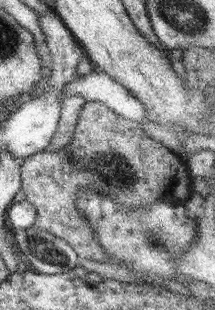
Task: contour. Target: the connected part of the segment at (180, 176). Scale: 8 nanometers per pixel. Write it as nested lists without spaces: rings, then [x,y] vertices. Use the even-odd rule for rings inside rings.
[[[89,100],[83,104],[73,136],[61,150],[45,150],[31,154],[20,161],[19,167],[21,167],[21,190],[25,193],[25,199],[37,210],[34,227],[65,240],[81,259],[109,263],[109,255],[98,242],[90,219],[78,208],[77,192],[81,188],[109,196],[113,202],[117,202],[117,205],[125,209],[149,209],[163,200],[171,205],[183,205],[187,196],[193,193],[187,160],[167,149],[159,140],[149,137],[140,123],[113,112],[103,102]]]

